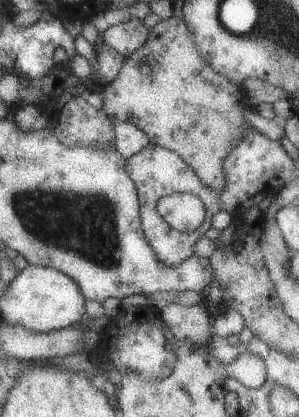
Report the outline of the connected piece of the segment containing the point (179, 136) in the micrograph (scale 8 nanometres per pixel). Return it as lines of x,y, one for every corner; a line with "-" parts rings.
171,16
150,28
147,41
125,58
117,77
103,87
99,96
101,111
108,118
131,123
148,137
149,144
173,151
213,193
219,193
223,189
225,175
221,163
229,149
241,141
245,127
250,126
243,117
243,109
249,103
243,93
239,95
236,84
215,73
205,63
205,59
199,57
185,23

